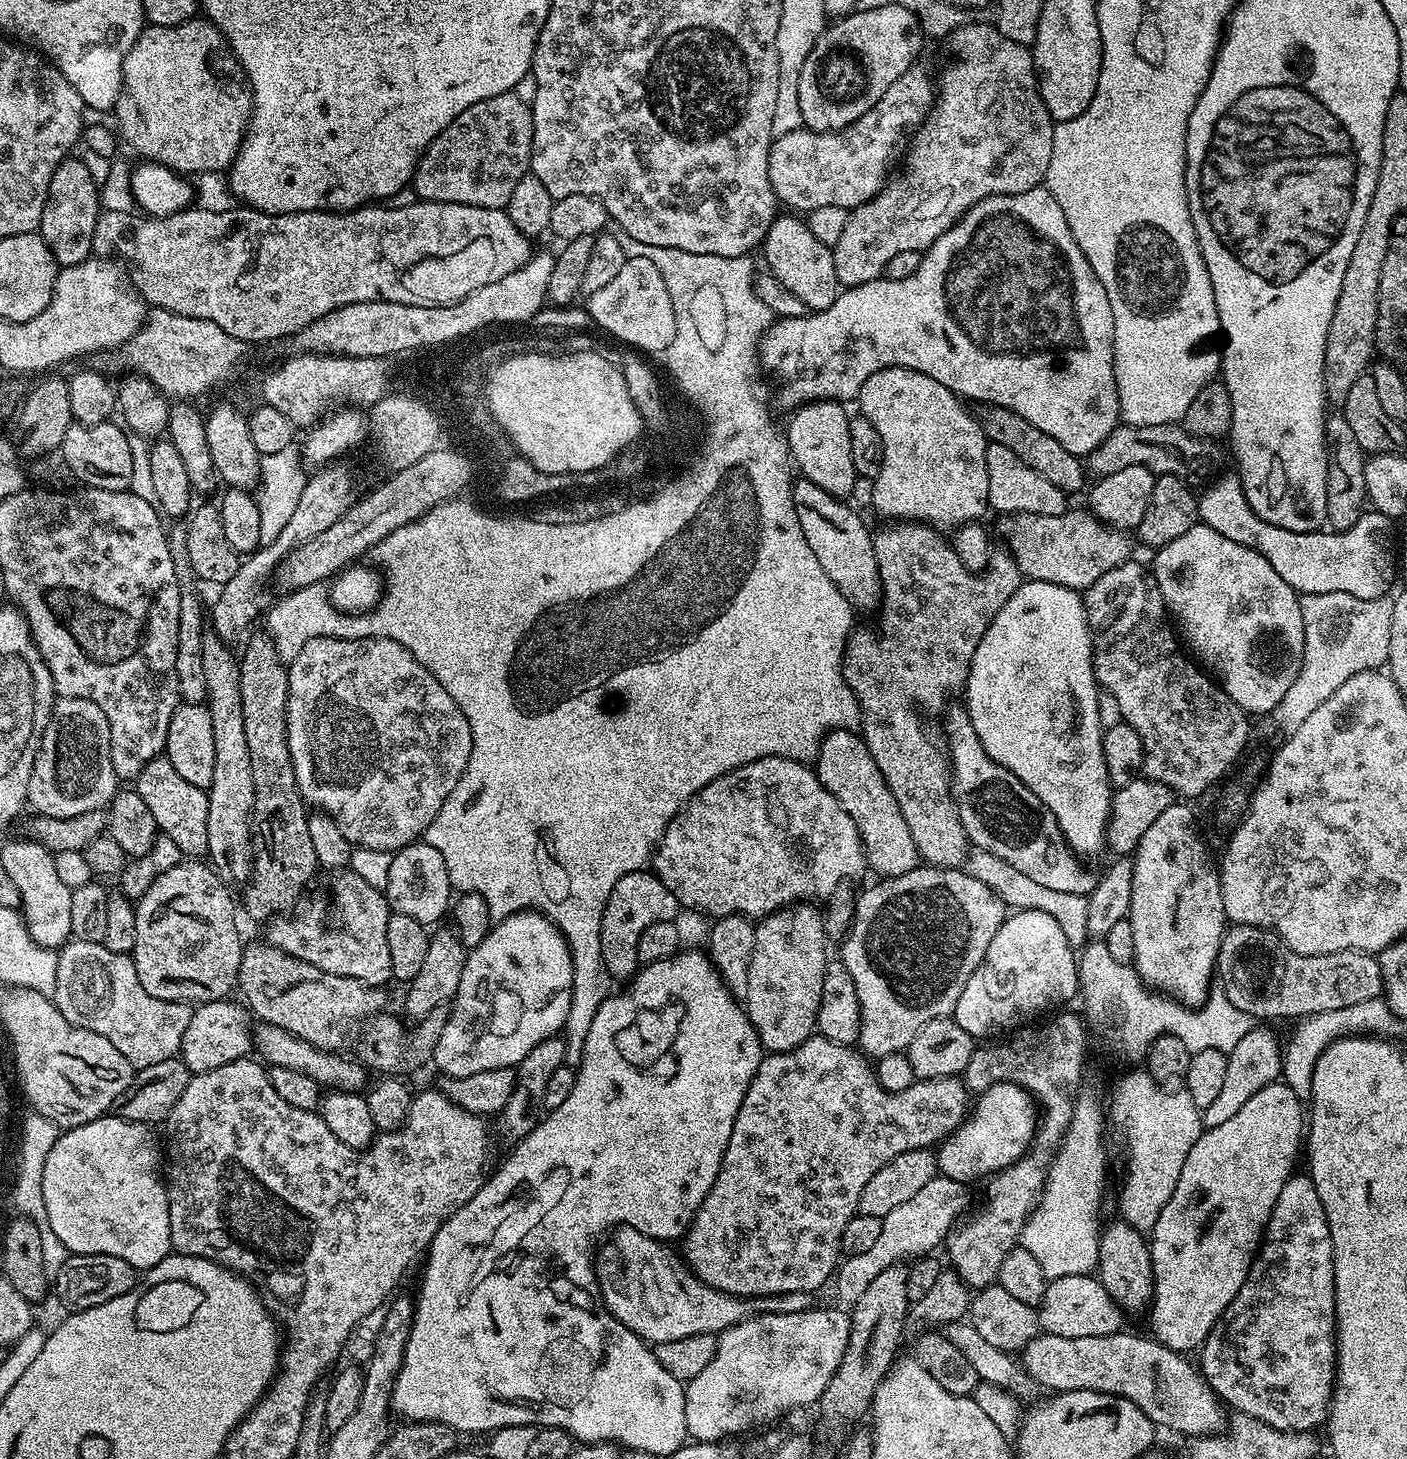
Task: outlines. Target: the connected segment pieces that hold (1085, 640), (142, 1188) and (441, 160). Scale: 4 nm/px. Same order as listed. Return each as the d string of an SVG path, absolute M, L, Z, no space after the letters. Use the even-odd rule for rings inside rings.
M1025 579L1014 594L994 614L994 622L982 634L982 642L978 642L978 650L974 650L974 658L970 662L970 674L968 683L962 689L962 696L965 696L968 717L974 726L974 734L978 742L982 742L982 750L994 758L1010 774L1014 774L1020 779L1034 795L1044 804L1044 809L1054 816L1060 827L1060 833L1064 836L1069 848L1081 858L1096 856L1106 848L1106 837L1108 835L1108 815L1112 812L1113 787L1108 781L1108 771L1106 770L1106 758L1102 750L1104 741L1104 729L1100 726L1100 705L1102 703L1102 692L1096 683L1094 666L1092 665L1092 631L1086 618L1086 610L1081 593L1074 588L1058 586L1054 582L1038 582L1037 580Z
M105 1114L94 1122L86 1122L77 1128L61 1131L54 1142L54 1150L50 1150L50 1158L46 1158L46 1170L42 1170L42 1198L46 1206L46 1218L50 1230L58 1234L62 1246L68 1248L69 1253L81 1256L82 1254L114 1254L122 1258L122 1262L130 1262L138 1270L153 1268L158 1262L165 1260L172 1252L170 1242L170 1206L168 1205L168 1185L165 1177L156 1169L156 1136L147 1124L135 1124L123 1120L115 1114Z
M515 91L506 94L494 94L494 98L482 98L482 102L474 102L420 156L416 163L416 172L412 176L411 188L417 192L421 201L430 204L465 204L479 208L507 209L510 194L514 194L514 186L523 176L529 175L532 162L532 139L534 138L534 122L532 109L516 97Z

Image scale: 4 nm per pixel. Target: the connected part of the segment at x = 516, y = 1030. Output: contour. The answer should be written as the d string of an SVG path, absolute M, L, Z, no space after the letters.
M529 910L507 916L506 919L497 921L482 942L467 953L458 990L450 1002L450 1015L442 1030L442 1038L438 1038L438 1046L432 1052L431 1063L437 1064L445 1072L443 1075L448 1078L466 1078L470 1074L482 1074L486 1070L498 1070L499 1068L515 1069L516 1065L522 1062L522 1058L526 1058L526 1054L530 1054L530 1050L534 1050L534 1046L538 1046L538 1042L548 1040L563 1029L566 1018L570 1014L571 997L572 955L559 928L540 912Z

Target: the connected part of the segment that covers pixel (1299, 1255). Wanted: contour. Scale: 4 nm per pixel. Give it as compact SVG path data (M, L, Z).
M1293 1174L1288 1177L1286 1186L1282 1186L1282 1194L1278 1194L1278 1202L1274 1202L1272 1213L1268 1219L1268 1227L1265 1228L1262 1233L1262 1243L1256 1253L1256 1259L1252 1261L1252 1269L1248 1271L1246 1282L1242 1282L1242 1290L1238 1290L1234 1302L1230 1302L1230 1306L1226 1306L1226 1310L1224 1311L1223 1316L1220 1317L1220 1321L1213 1326L1208 1337L1204 1339L1204 1343L1198 1352L1198 1357L1199 1356L1200 1360L1198 1359L1198 1368L1203 1375L1204 1381L1211 1386L1212 1391L1220 1397L1221 1401L1223 1401L1229 1409L1231 1409L1230 1407L1236 1408L1232 1410L1245 1416L1252 1416L1255 1420L1260 1420L1263 1424L1269 1424L1283 1432L1312 1432L1313 1430L1316 1430L1316 1427L1318 1427L1319 1424L1321 1427L1321 1425L1327 1421L1328 1409L1332 1403L1332 1389L1336 1379L1336 1295L1334 1294L1334 1254L1332 1253L1330 1226L1326 1222L1326 1210L1322 1210L1322 1198L1318 1198L1318 1190L1314 1190L1314 1182L1312 1181L1311 1176L1307 1174L1301 1174L1301 1176L1299 1176L1299 1174Z

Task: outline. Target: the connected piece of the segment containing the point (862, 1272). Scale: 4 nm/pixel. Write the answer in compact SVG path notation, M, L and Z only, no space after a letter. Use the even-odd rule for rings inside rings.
M938 1174L933 1180L926 1182L926 1186L922 1186L922 1190L914 1194L914 1198L902 1202L902 1206L890 1210L890 1214L883 1216L882 1234L874 1241L874 1247L862 1254L847 1257L834 1273L836 1292L845 1300L846 1305L852 1306L866 1290L866 1286L869 1286L870 1282L873 1282L874 1278L887 1267L922 1257L936 1250L932 1248L938 1247L939 1244L941 1247L946 1237L965 1215L964 1188L965 1185L961 1181L950 1180Z

